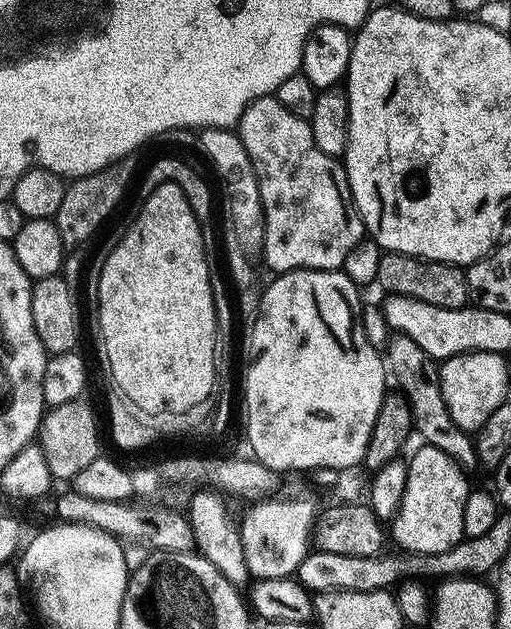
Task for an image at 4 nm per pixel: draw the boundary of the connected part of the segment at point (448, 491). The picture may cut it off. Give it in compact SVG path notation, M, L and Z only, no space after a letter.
M428 444L420 445L420 450L416 452L412 458L409 458L407 462L407 479L405 480L405 496L401 496L401 502L399 504L399 510L396 511L393 521L389 526L389 534L395 537L395 542L400 551L410 552L413 554L440 554L445 552L449 548L453 548L458 542L462 542L464 539L463 536L463 521L465 520L465 500L467 499L469 493L469 485L467 486L467 478L465 475L464 467L460 466L456 459L451 458L450 455L445 453L441 448L436 446L431 446Z

